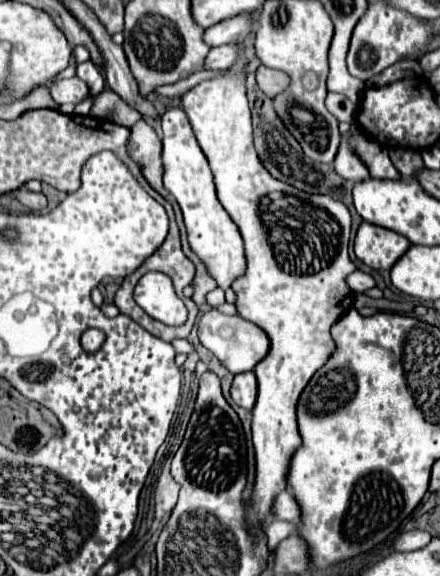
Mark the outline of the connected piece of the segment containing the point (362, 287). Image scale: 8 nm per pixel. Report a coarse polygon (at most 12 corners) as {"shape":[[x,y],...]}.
{"shape":[[359,269],[347,277],[355,293],[375,287],[375,279]]}

